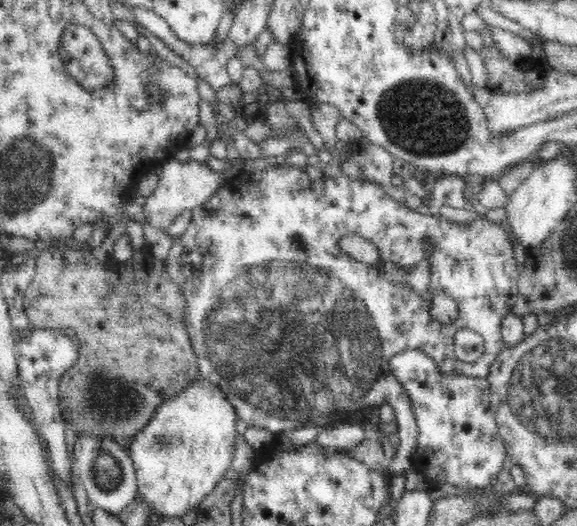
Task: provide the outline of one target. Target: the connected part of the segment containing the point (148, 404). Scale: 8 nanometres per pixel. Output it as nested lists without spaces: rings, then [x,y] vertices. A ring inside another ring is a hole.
[[[142,246],[140,251],[133,251],[132,259],[125,264],[118,263],[114,258],[108,259],[106,264],[94,257],[88,249],[45,249],[42,253],[35,254],[37,263],[35,264],[34,281],[28,285],[24,293],[24,309],[29,318],[31,328],[35,330],[62,330],[73,329],[76,337],[73,340],[79,347],[76,361],[62,374],[59,379],[58,390],[60,390],[60,411],[63,417],[70,415],[70,427],[74,427],[76,434],[88,437],[109,437],[119,443],[125,451],[129,452],[130,443],[134,435],[138,435],[141,429],[148,425],[156,409],[164,401],[185,390],[196,380],[200,380],[199,366],[196,365],[196,354],[190,341],[187,331],[187,310],[186,299],[180,287],[165,273],[165,260],[158,261],[147,246]]]

